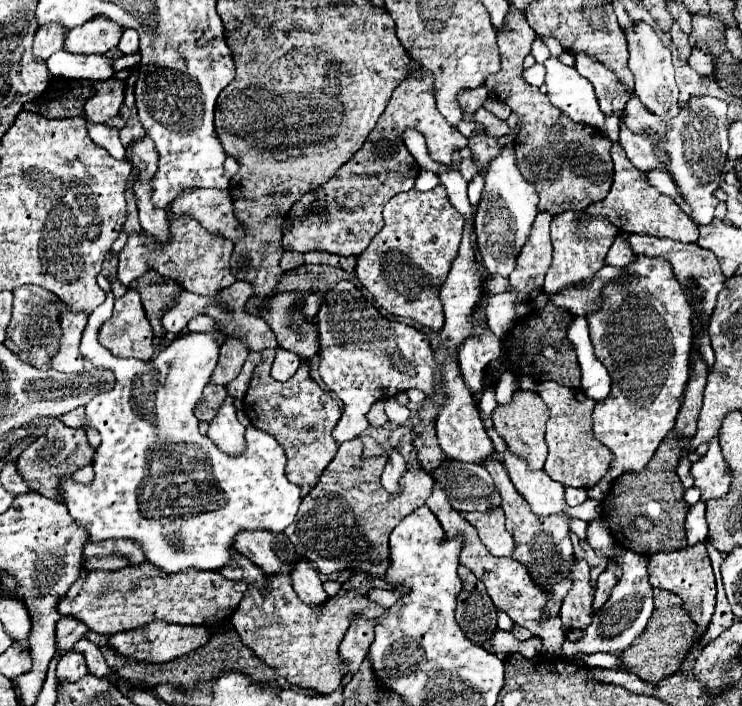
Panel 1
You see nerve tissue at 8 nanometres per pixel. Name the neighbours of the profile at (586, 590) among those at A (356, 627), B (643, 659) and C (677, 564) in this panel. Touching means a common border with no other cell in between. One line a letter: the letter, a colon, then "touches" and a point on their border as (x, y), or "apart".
A: apart
B: apart
C: apart

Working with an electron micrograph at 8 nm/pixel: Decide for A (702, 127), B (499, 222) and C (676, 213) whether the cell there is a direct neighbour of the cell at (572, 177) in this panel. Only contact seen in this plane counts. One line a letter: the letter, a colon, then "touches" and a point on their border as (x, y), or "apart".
A: apart
B: touches (526, 179)
C: touches (612, 180)

